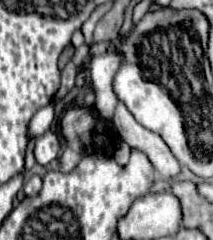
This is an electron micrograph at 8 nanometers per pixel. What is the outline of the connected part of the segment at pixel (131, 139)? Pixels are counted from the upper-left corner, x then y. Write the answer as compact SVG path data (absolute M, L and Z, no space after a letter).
M118 103L116 113L114 113L114 123L116 123L116 129L118 129L120 137L132 149L138 149L138 151L148 155L148 159L152 161L154 169L160 173L162 179L174 179L180 173L178 161L172 155L172 151L168 149L168 145L162 141L162 137L156 135L154 131L142 127L130 115L130 111L126 109L124 103Z

